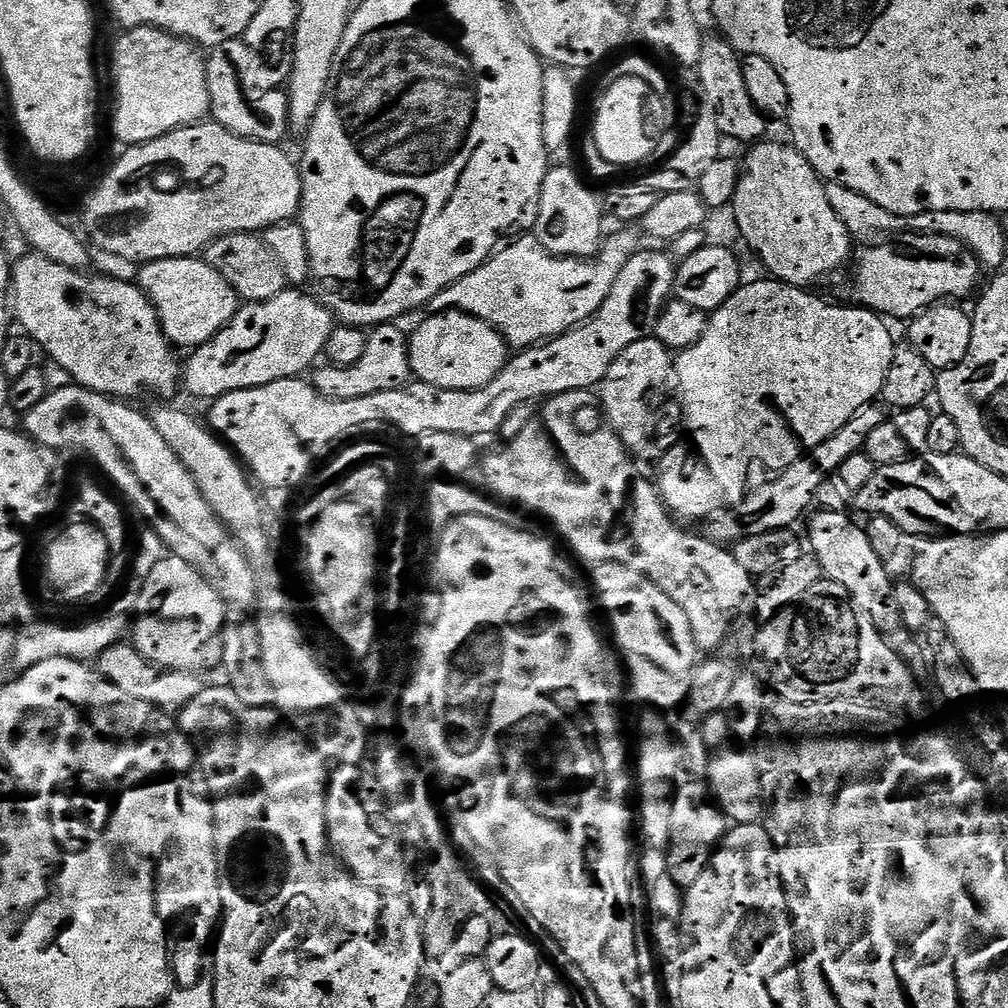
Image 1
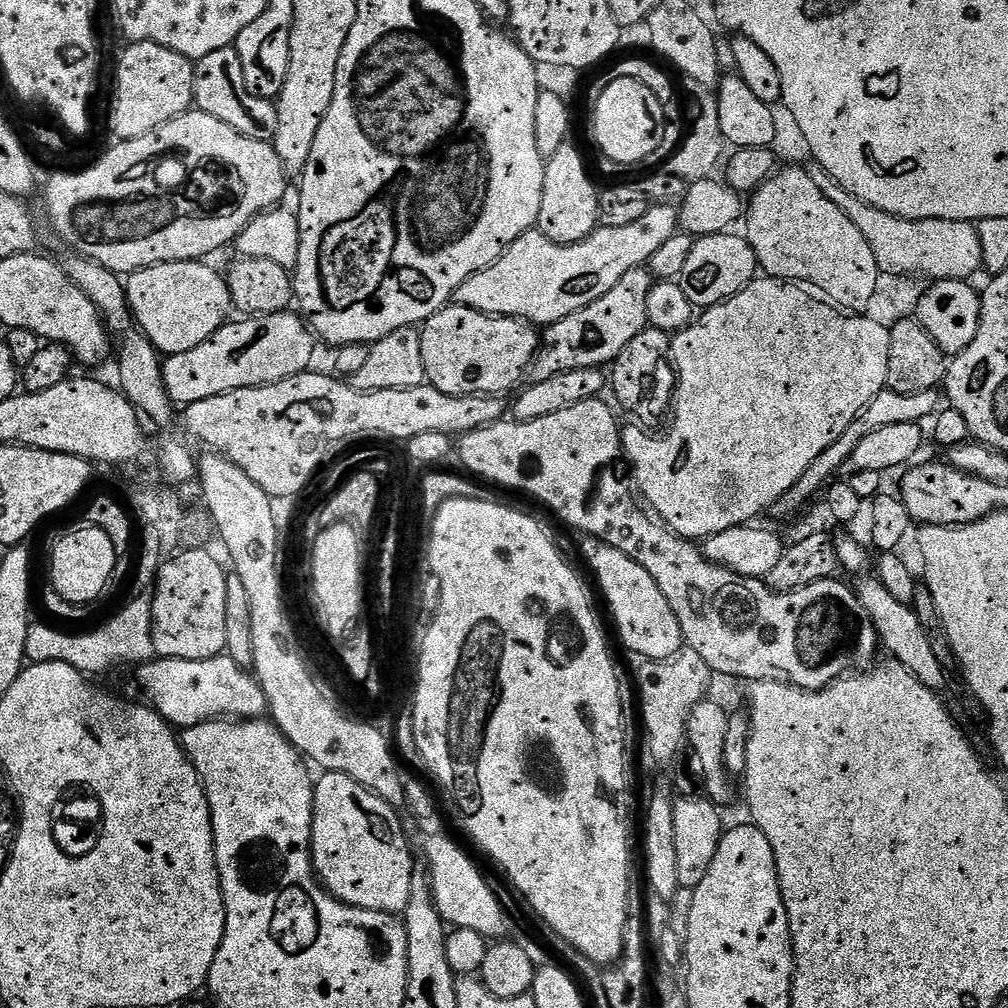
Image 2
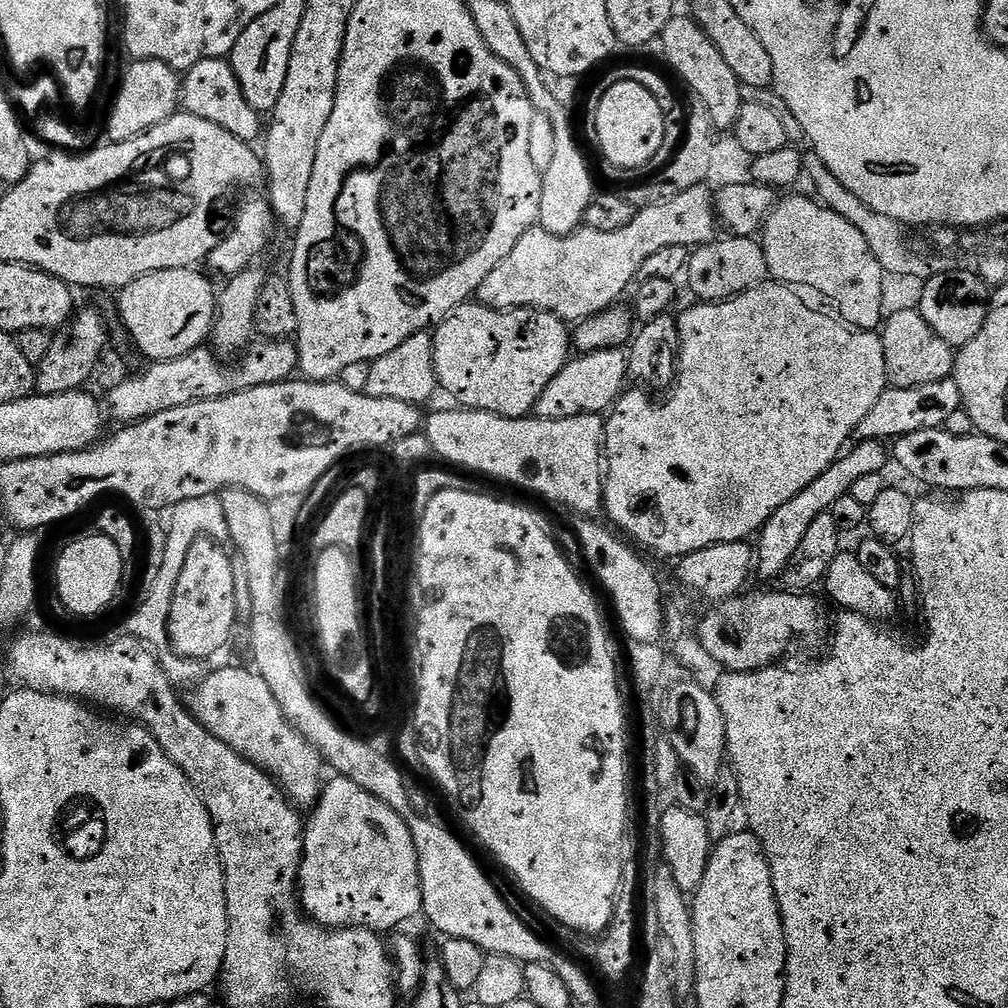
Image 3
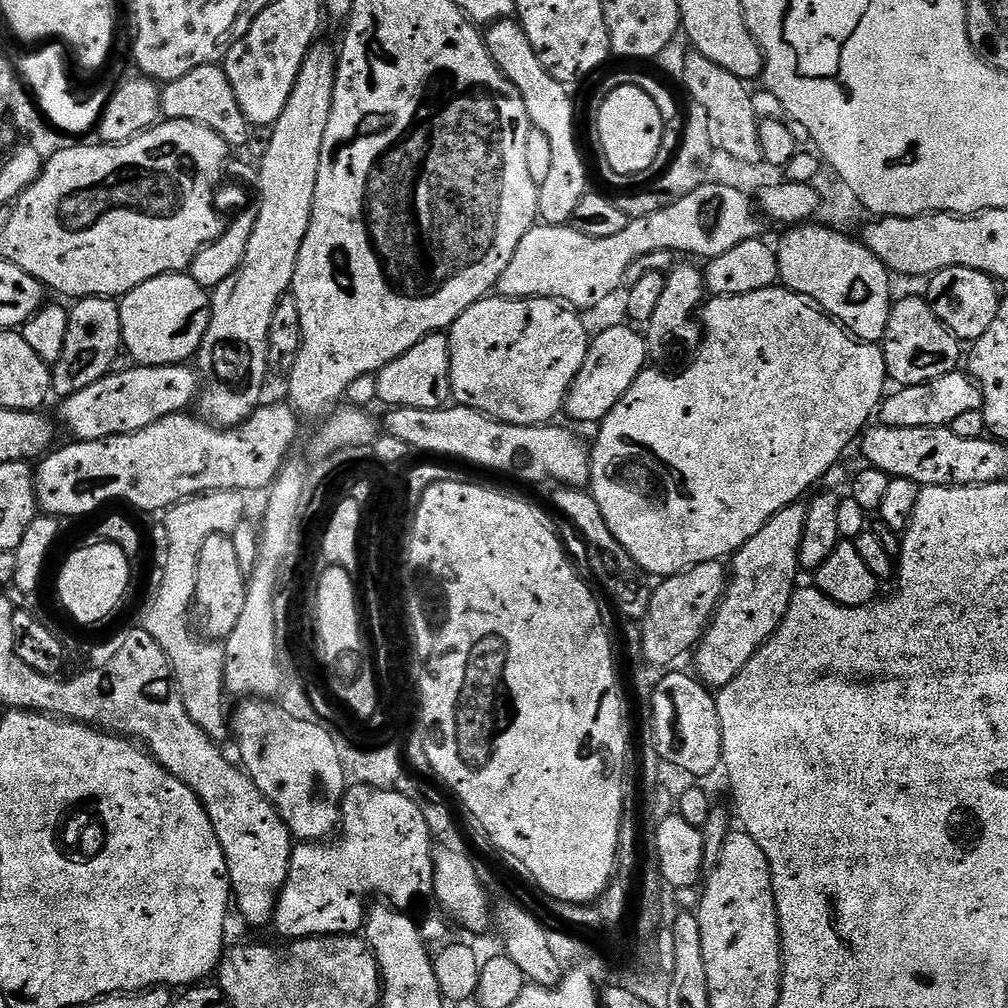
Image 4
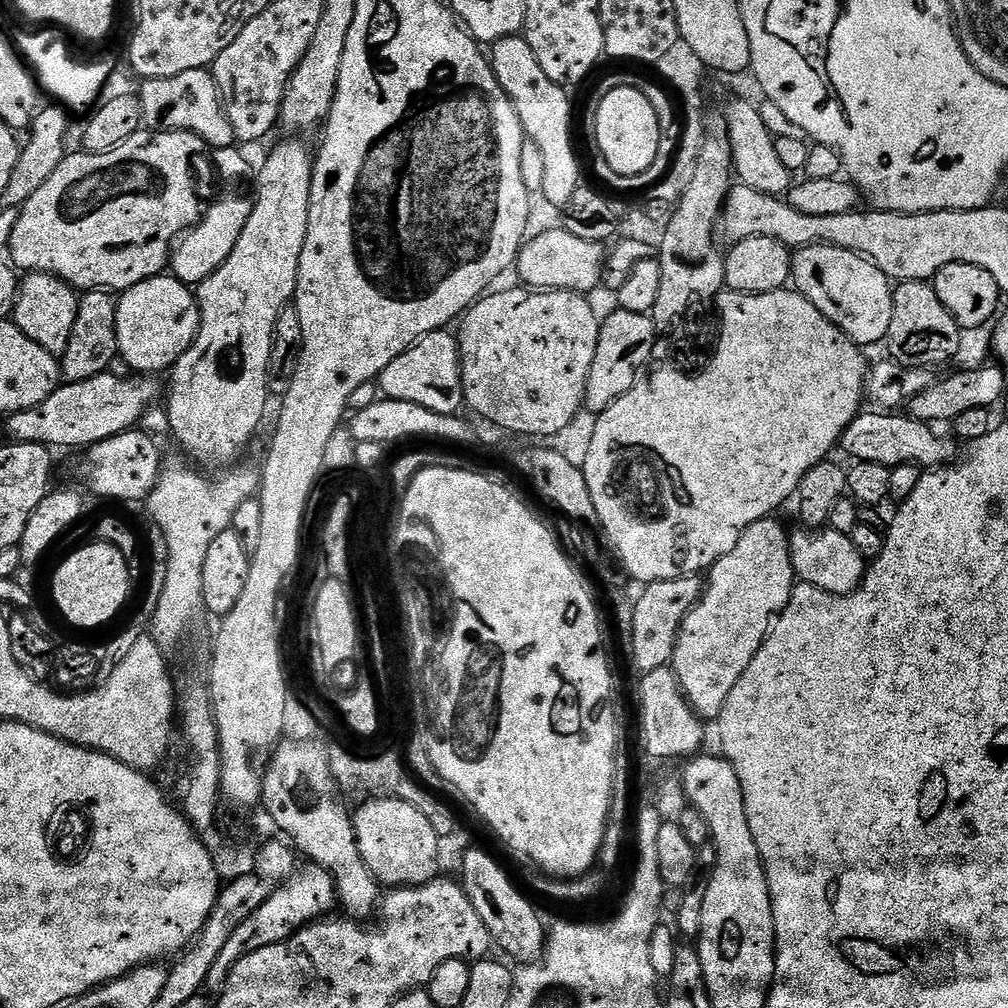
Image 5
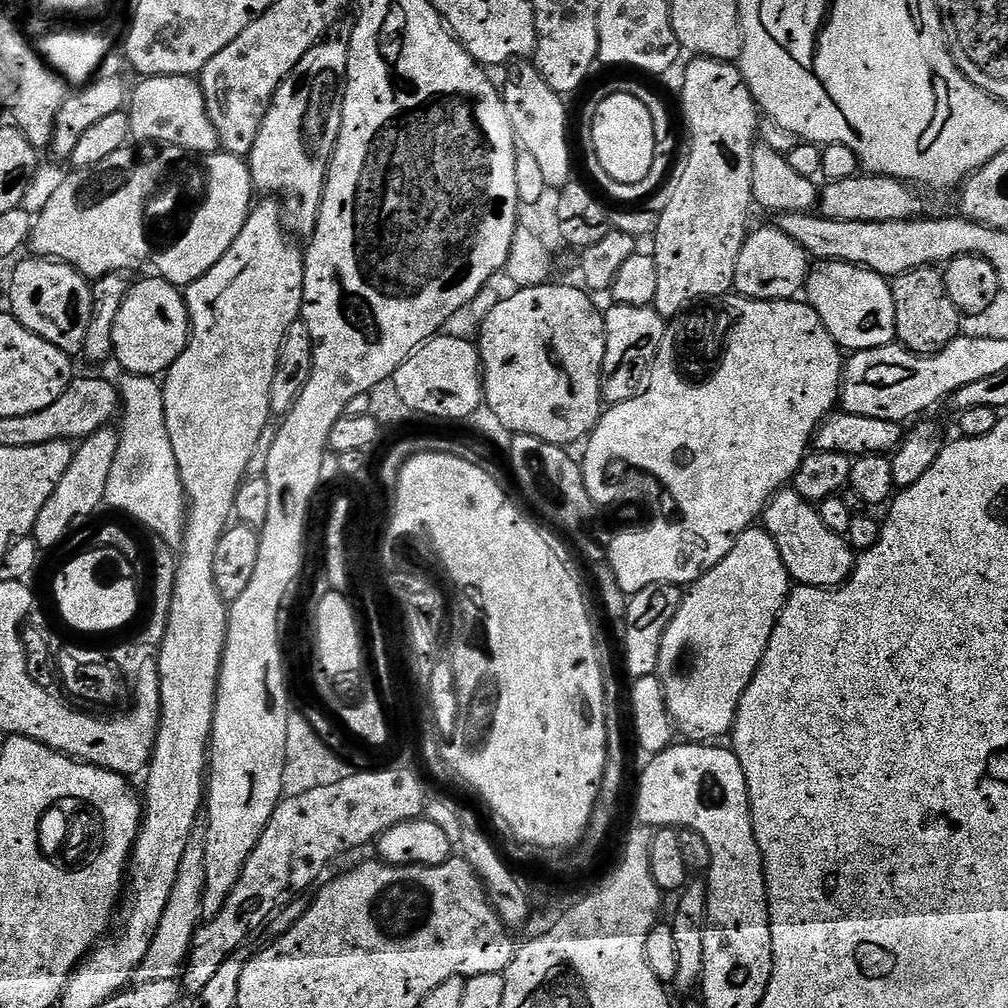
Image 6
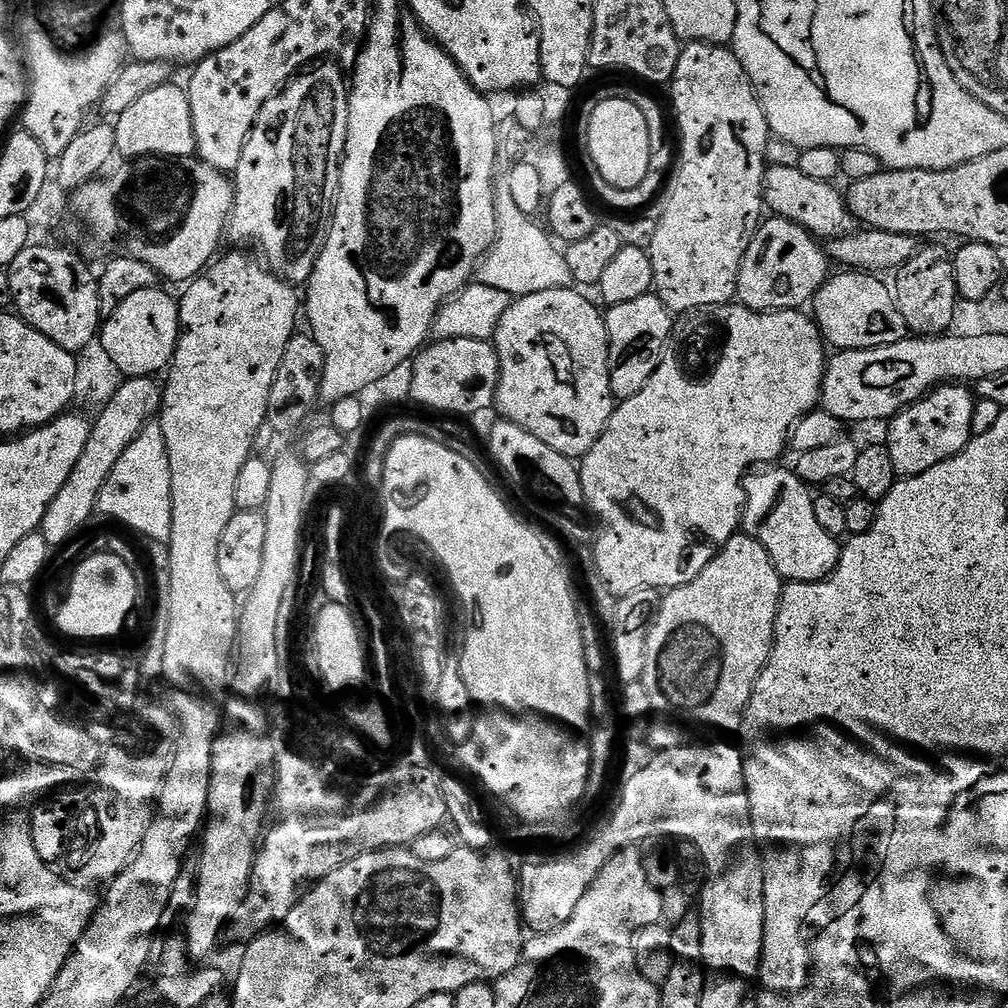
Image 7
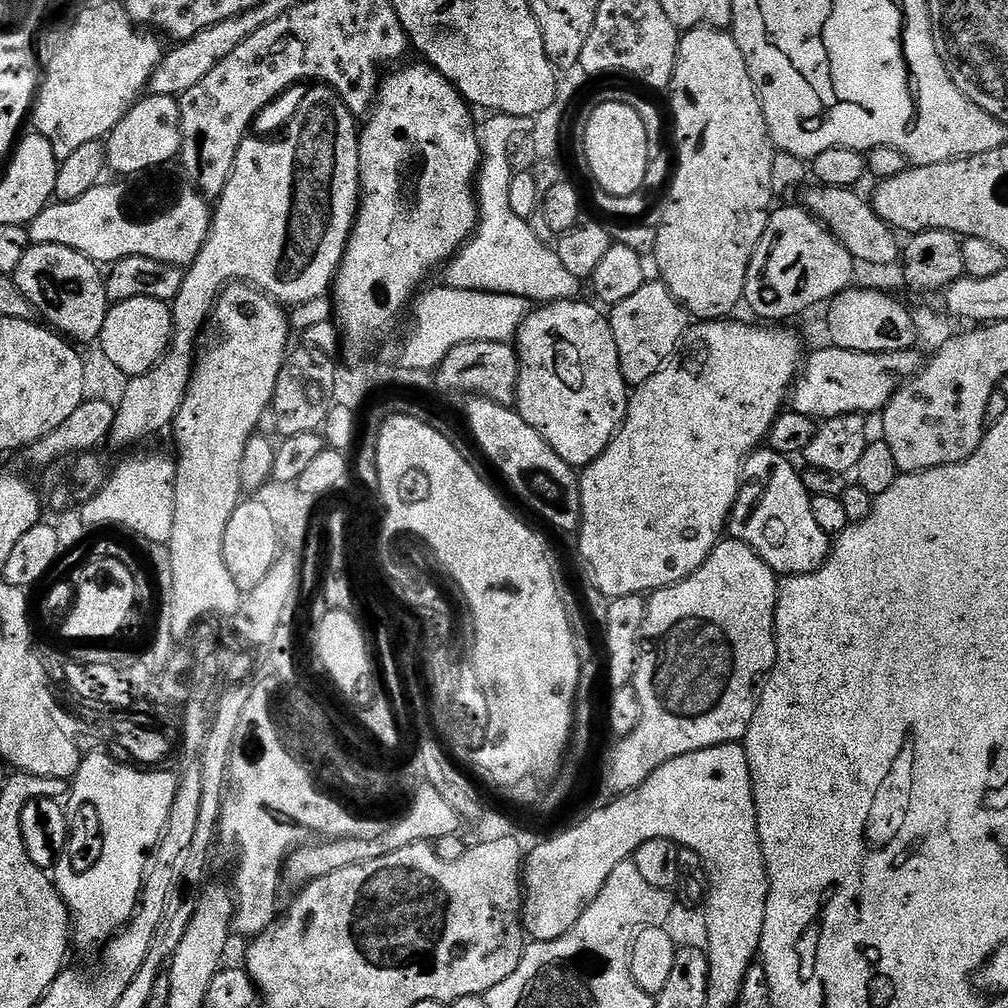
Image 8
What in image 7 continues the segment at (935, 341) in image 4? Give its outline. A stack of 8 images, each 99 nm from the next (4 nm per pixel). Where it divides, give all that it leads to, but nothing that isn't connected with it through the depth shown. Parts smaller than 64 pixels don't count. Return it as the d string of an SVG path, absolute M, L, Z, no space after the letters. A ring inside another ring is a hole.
M940 242L925 243L928 244L925 248L924 245L917 247L916 252L911 258L895 273L896 284L894 283L894 295L896 305L906 322L909 333L915 334L920 338L925 336L939 336L947 333L953 327L954 308L958 299L956 283L954 282L953 253L951 251L947 252L942 245L936 243Z

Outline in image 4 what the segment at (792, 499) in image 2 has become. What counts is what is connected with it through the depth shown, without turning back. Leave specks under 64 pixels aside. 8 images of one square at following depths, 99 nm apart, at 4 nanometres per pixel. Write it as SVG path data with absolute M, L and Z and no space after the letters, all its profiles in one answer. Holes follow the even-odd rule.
M964 370L951 372L930 382L922 382L918 386L900 386L892 391L885 395L878 409L879 423L886 426L946 428L954 418L966 414L966 410L981 410L984 403L979 384Z

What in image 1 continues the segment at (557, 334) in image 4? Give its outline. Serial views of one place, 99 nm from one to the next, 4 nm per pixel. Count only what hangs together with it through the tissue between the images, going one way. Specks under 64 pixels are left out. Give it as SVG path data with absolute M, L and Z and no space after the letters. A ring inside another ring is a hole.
M455 310L428 314L425 317L416 329L411 329L408 341L412 375L419 383L442 390L478 390L482 386L490 386L490 382L498 378L498 374L510 359L509 346L498 329L491 328L486 321L479 320L477 316Z

